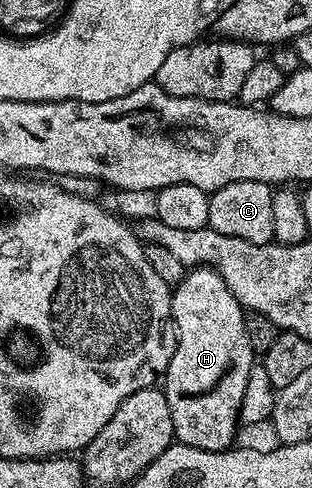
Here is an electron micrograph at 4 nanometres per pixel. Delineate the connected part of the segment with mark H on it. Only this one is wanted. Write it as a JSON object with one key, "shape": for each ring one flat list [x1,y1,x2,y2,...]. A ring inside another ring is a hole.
{"shape":[[200,265,186,270,172,296,177,344,163,376,163,390,171,405,173,438,195,449,228,451,235,443,243,393,255,362,245,328,246,312,223,277]]}

